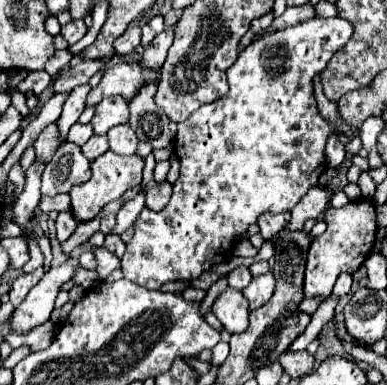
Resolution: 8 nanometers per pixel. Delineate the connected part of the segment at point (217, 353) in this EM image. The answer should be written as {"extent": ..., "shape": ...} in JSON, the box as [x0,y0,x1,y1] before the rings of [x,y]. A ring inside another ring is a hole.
{"extent":[210,341,228,367],"shape":[[[220,341],[214,349],[212,349],[212,361],[210,361],[210,367],[220,367],[222,361],[228,357],[228,343]]]}

